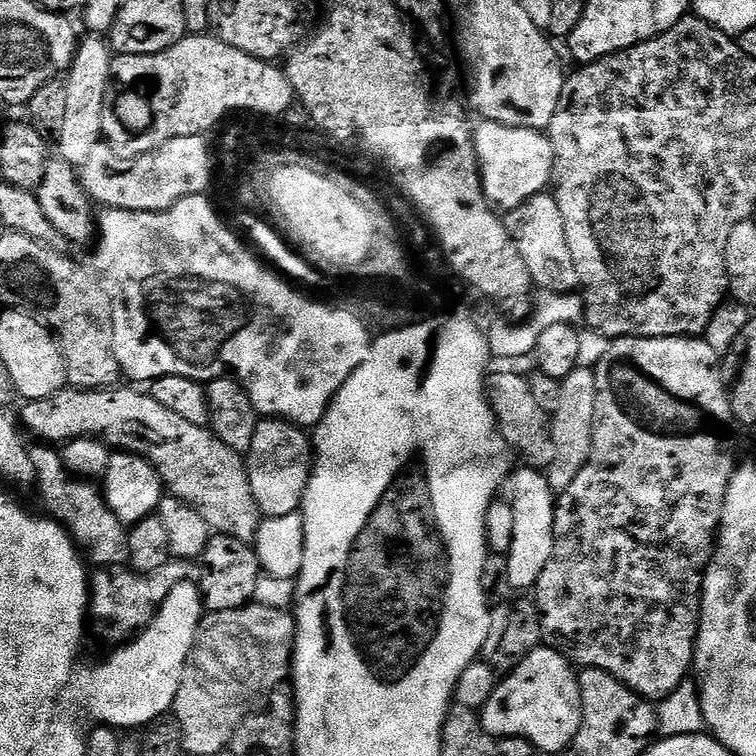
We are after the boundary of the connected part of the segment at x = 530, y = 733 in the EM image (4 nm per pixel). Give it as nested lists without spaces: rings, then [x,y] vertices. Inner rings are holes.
[[[548,647],[533,650],[513,667],[516,669],[505,680],[503,677],[497,683],[494,694],[490,694],[490,702],[486,702],[482,710],[489,736],[526,738],[541,753],[571,749],[582,719],[578,672],[563,651]]]

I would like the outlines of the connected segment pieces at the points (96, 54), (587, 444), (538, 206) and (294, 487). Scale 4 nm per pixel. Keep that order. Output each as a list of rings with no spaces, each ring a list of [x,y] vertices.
[[[85,35],[81,39],[80,46],[76,49],[74,62],[66,76],[70,86],[70,99],[66,126],[58,134],[59,159],[77,166],[83,166],[90,158],[94,146],[102,143],[102,137],[106,132],[106,105],[110,100],[110,85],[112,84],[113,49],[103,35],[88,35],[90,36]]]
[[[590,367],[575,368],[565,380],[559,381],[560,397],[556,400],[556,412],[551,417],[554,438],[554,462],[546,469],[548,485],[559,494],[578,478],[578,470],[586,466],[592,449],[592,435],[596,429],[596,403],[598,402],[598,380]]]
[[[548,190],[539,192],[519,209],[519,216],[520,221],[514,224],[516,245],[518,250],[522,250],[522,258],[526,258],[526,266],[530,266],[533,285],[537,289],[544,288],[540,290],[550,294],[571,293],[579,285],[580,275],[574,262],[574,254],[570,250],[570,242],[566,238],[566,222],[562,218],[562,210],[555,195]]]
[[[264,418],[257,423],[246,463],[250,486],[265,517],[301,511],[308,479],[314,471],[314,444],[304,432],[301,425],[281,418]]]

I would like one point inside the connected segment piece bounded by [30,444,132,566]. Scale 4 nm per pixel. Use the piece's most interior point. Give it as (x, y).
(81, 505)

